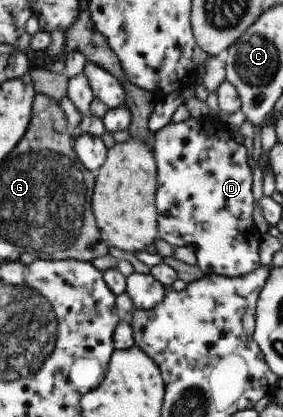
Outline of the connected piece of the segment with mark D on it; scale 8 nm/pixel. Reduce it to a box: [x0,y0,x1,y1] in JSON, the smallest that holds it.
[153,115,262,277]

